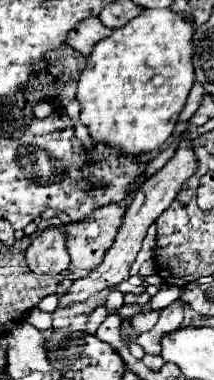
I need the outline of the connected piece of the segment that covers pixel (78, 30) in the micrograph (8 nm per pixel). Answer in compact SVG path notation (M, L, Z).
M88 17L88 19L84 19L84 21L80 21L80 23L74 25L74 29L66 37L66 43L74 51L78 51L84 57L88 57L92 53L94 45L98 41L102 41L104 37L108 37L110 33L112 33L112 29L104 27L98 17Z

